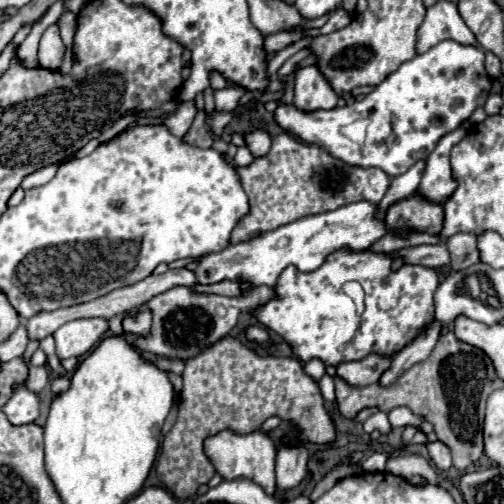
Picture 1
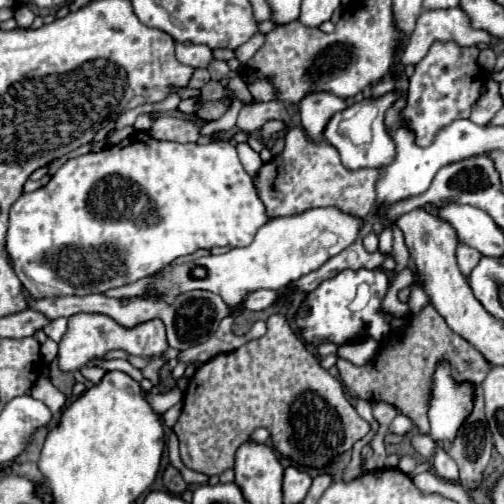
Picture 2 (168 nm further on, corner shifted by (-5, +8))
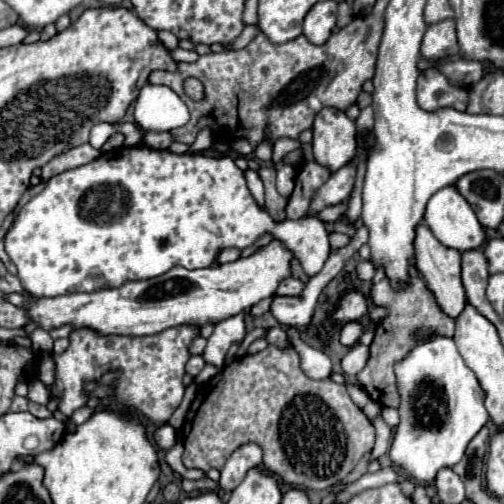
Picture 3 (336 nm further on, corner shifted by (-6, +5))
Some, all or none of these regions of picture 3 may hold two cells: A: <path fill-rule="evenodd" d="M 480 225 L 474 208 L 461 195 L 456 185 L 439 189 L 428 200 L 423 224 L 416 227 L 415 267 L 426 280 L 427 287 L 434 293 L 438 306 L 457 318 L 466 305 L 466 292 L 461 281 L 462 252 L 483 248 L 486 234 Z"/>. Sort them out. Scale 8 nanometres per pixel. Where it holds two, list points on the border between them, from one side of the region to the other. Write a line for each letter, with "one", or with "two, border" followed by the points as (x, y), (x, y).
A: two, border (423, 224), (428, 227), (439, 242), (461, 252)

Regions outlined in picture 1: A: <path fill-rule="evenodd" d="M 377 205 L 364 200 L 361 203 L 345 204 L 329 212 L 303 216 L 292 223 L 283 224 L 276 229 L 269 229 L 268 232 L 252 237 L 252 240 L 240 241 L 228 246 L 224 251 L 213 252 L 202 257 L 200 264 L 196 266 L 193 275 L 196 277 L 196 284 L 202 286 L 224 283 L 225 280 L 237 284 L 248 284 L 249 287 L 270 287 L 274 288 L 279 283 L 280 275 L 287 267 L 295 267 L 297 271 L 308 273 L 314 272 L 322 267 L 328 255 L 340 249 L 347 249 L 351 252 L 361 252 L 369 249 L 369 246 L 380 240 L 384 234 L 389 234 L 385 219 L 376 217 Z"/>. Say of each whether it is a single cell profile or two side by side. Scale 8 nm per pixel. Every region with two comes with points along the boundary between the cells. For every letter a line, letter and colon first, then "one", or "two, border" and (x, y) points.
A: one

